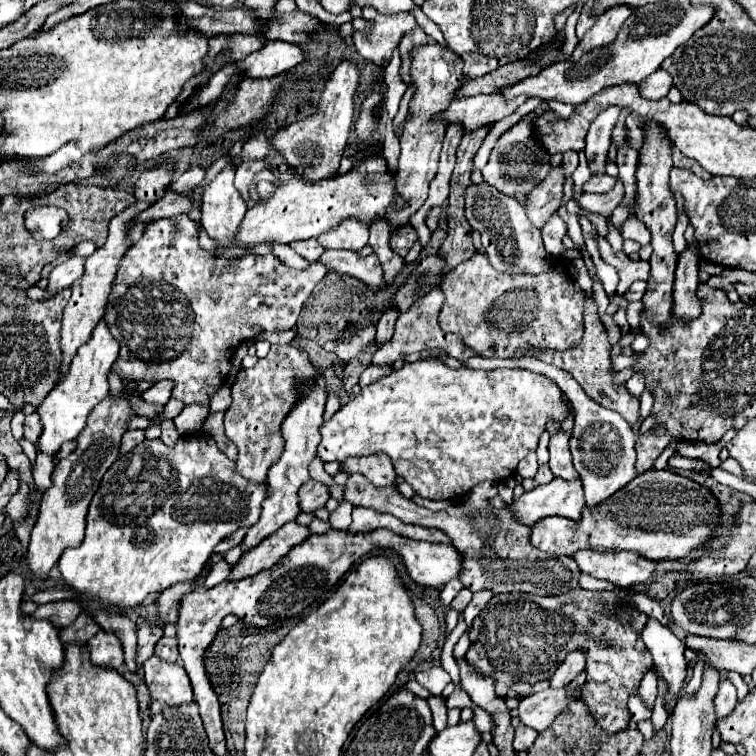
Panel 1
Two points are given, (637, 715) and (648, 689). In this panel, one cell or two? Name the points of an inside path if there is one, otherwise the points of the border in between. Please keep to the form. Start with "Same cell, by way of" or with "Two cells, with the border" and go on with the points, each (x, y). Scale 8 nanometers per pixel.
Two cells, with the border (638, 693), (639, 698), (641, 698), (641, 700), (643, 701), (643, 704), (645, 704), (645, 706), (649, 708), (649, 710), (652, 710)

